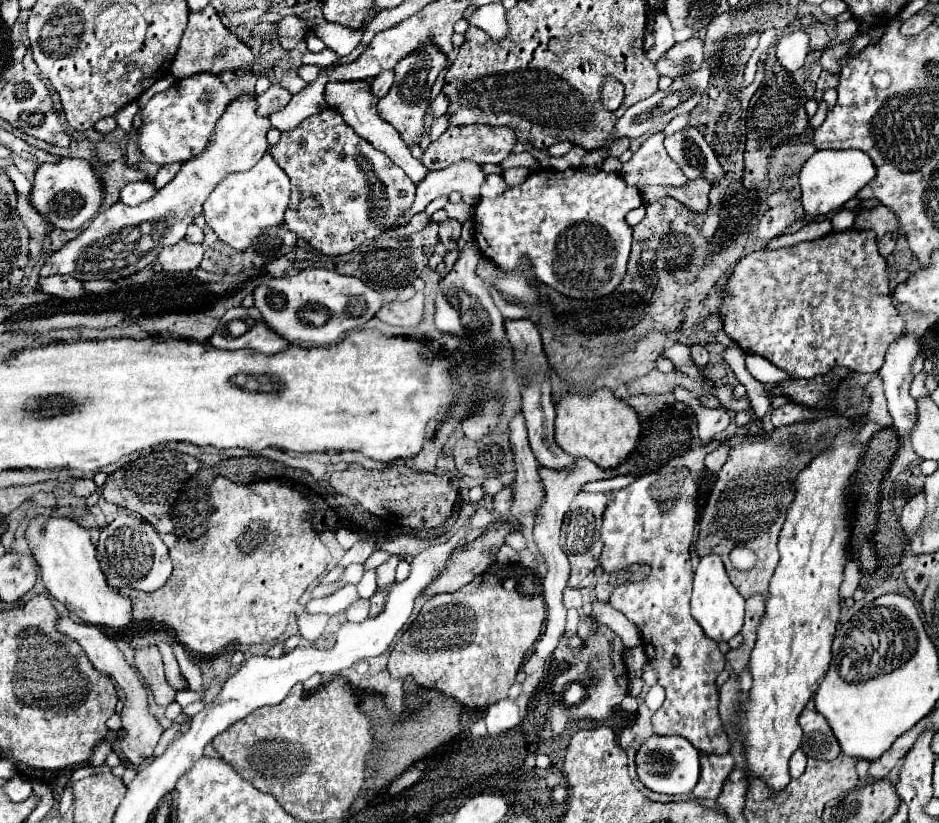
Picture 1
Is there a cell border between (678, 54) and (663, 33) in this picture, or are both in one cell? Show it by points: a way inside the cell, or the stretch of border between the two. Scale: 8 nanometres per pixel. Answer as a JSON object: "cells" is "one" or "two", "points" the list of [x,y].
{"cells":"two","points":[[654,64],[659,60],[659,57],[661,57],[663,53],[666,53],[671,47],[673,47],[673,45],[676,44]]}

